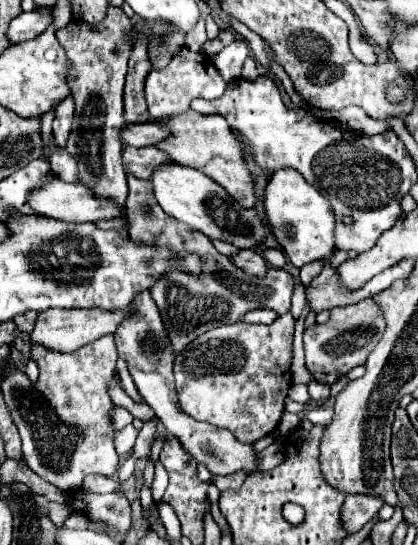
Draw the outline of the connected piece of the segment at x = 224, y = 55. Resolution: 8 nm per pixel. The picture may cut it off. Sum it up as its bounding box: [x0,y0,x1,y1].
[211,40,249,83]

